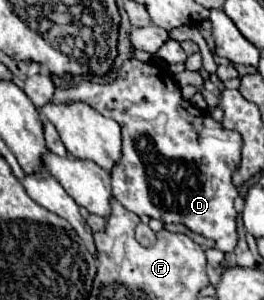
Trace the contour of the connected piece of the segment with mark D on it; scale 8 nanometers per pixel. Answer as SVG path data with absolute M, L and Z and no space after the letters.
M127 60L117 72L113 82L77 82L67 90L55 90L51 102L71 104L85 102L103 116L113 118L121 126L123 134L123 160L113 168L111 184L115 198L137 216L149 216L155 220L185 224L191 232L197 232L215 242L221 252L233 252L237 246L237 210L233 200L237 188L231 180L239 168L243 140L239 132L227 130L221 122L209 118L209 112L201 112L197 106L181 96L181 88L157 64Z

